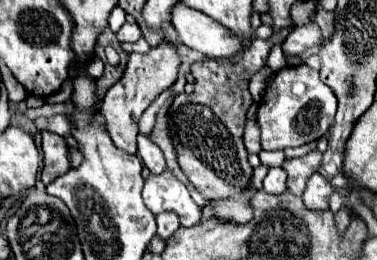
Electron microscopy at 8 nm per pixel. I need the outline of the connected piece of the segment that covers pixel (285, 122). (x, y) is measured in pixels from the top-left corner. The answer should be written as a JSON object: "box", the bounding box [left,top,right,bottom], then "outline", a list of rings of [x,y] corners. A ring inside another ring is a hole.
{"box":[257,65,337,151],"outline":[[[307,65],[285,67],[273,75],[259,103],[257,123],[261,127],[261,147],[267,151],[275,151],[317,141],[319,137],[327,135],[335,111],[337,111],[337,97],[319,79],[319,71]]]}

